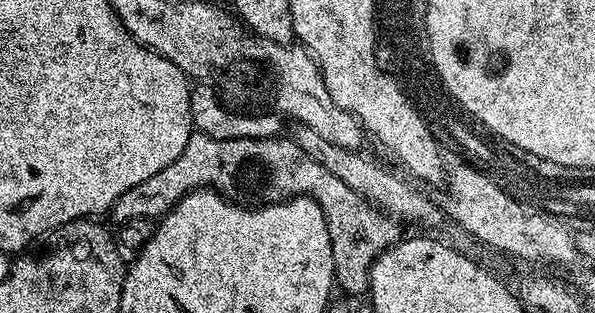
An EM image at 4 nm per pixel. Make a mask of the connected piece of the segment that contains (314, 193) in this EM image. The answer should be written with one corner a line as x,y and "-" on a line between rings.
193,133
186,141
186,149
182,149
182,153
178,153
178,157
174,161
170,161
170,165
166,165
166,169
162,169
158,173
154,173
154,177
146,177
146,181
142,181
142,185
134,185
134,189
130,189
126,193
122,193
122,197
118,197
116,204
110,208
110,216
112,215
113,224
119,225
121,223
129,223
131,219
147,219
149,221
159,220
161,217
168,214
171,211
173,205
181,199
183,195
189,195
192,191
203,191
205,189
211,189
219,191
225,199
229,201
240,200
248,205
267,205
269,203
283,203
287,200
296,198
297,195
306,195
309,199
314,200
320,208
322,213
326,217
326,225
330,229
330,241
332,242
332,256
334,257
334,269
336,270
336,277
334,280
335,286
340,287
348,295
360,295
369,290
370,287
370,272
372,266
376,264
376,259
383,251
387,251
393,243
397,242
401,238
402,232
400,232
401,224
397,222
391,215
383,212
376,205
373,205
364,198
363,195
358,194
354,189
350,189
350,185
346,185
346,181
342,181
330,173
330,169
326,169
326,165
322,165
314,157
307,155
299,145
296,144
290,137
275,137
269,139
226,139
220,140
218,137
212,137
201,133

